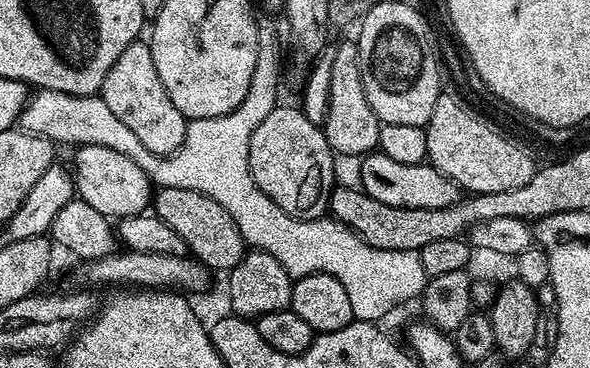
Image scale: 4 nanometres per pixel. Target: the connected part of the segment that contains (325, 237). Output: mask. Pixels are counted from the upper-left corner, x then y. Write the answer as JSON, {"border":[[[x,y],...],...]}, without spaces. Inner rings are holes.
{"border":[[[260,16],[257,20],[257,67],[253,67],[253,79],[249,79],[249,91],[245,91],[245,99],[241,99],[239,106],[229,115],[217,115],[213,119],[188,120],[185,139],[181,147],[169,157],[158,157],[150,153],[141,144],[141,139],[137,139],[137,135],[133,135],[133,131],[129,131],[129,127],[125,127],[125,123],[121,123],[121,119],[113,115],[112,109],[105,104],[102,95],[81,97],[69,95],[65,91],[35,89],[28,96],[17,125],[25,133],[48,137],[59,147],[62,145],[109,147],[109,151],[117,151],[121,155],[126,155],[128,159],[133,159],[133,163],[137,163],[137,167],[141,167],[141,171],[145,171],[152,182],[160,188],[185,188],[209,196],[229,211],[230,218],[237,223],[238,230],[241,231],[241,235],[244,236],[246,244],[251,249],[260,249],[273,255],[273,259],[277,259],[277,263],[281,263],[281,267],[285,267],[285,271],[293,279],[314,273],[333,275],[333,279],[337,279],[337,283],[341,283],[341,287],[349,291],[349,303],[353,303],[355,320],[382,322],[382,317],[389,316],[398,305],[403,305],[414,297],[416,300],[427,285],[429,278],[425,275],[425,267],[421,267],[418,252],[414,249],[409,251],[379,250],[365,243],[365,239],[358,237],[350,227],[327,215],[312,221],[297,219],[281,211],[281,207],[277,207],[277,203],[273,203],[273,199],[269,199],[269,195],[265,195],[265,191],[257,187],[249,171],[249,139],[253,139],[253,131],[261,127],[265,115],[269,115],[269,111],[273,111],[281,101],[279,76],[283,73],[282,57],[283,45],[279,39],[278,23],[271,17]]]}

